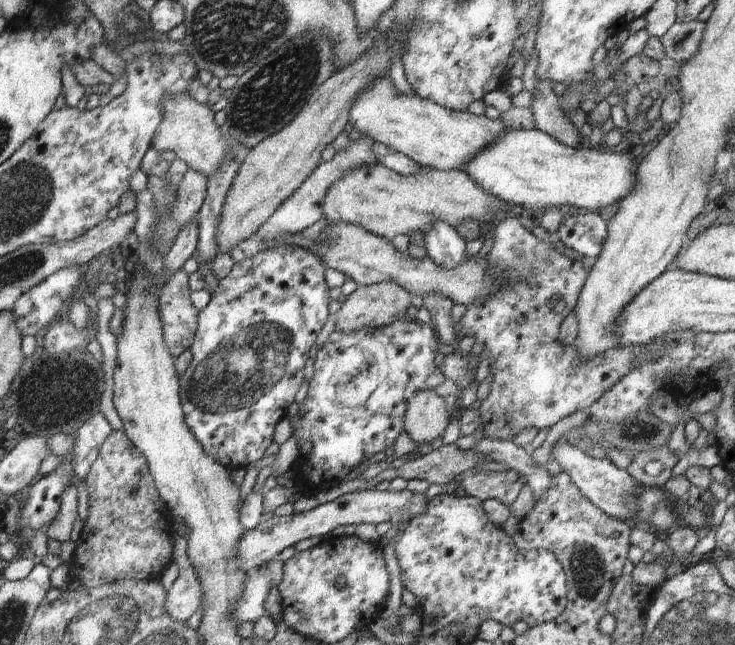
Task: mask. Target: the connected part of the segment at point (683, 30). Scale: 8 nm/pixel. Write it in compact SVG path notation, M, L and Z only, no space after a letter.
M692 21L689 23L674 23L672 28L659 39L665 50L665 56L675 60L677 65L690 60L697 51L706 22Z

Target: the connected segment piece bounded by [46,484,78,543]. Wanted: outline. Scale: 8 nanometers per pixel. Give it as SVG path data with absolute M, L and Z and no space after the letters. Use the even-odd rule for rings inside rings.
M73 484L62 491L60 502L57 515L50 522L46 534L52 540L63 543L71 538L73 522L78 515L77 488Z

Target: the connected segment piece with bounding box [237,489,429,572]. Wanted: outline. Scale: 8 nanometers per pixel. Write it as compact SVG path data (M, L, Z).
M368 489L355 493L346 493L305 513L294 513L285 517L272 515L272 518L267 521L260 521L256 528L244 531L237 552L237 557L241 560L240 570L248 572L250 569L274 561L274 558L284 548L295 546L297 542L312 537L326 537L331 530L340 525L358 525L362 523L379 525L390 520L393 523L411 520L413 516L422 514L425 511L429 499L426 500L424 496L425 494L411 493L408 489L397 493L388 490L377 491L376 489Z

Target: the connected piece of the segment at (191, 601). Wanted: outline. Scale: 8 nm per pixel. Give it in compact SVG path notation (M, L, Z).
M184 536L173 537L173 562L179 566L179 575L165 600L166 612L177 621L187 621L201 604L200 583L187 559L187 542Z

